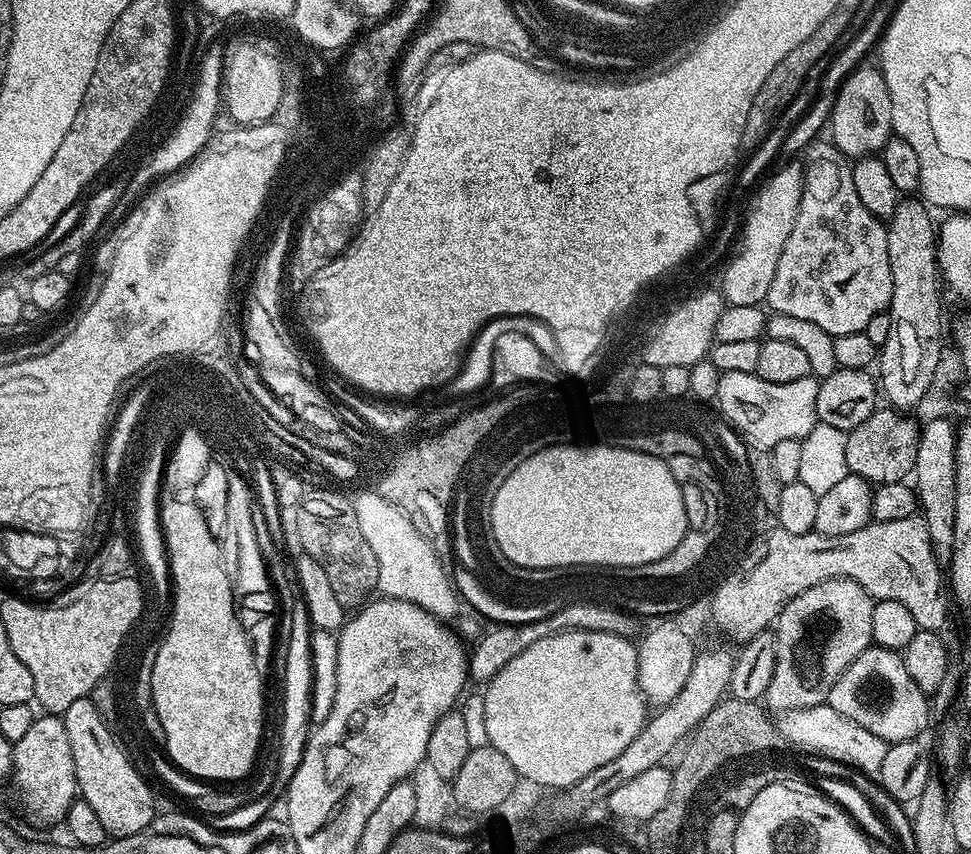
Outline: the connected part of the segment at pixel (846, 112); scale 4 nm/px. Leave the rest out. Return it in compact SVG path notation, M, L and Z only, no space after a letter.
M858 66L840 84L832 114L826 121L827 131L832 131L830 142L845 158L859 158L879 153L893 135L890 114L890 94L886 90L884 75L879 67Z

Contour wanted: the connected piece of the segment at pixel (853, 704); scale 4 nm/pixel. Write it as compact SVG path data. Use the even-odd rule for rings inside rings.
M869 646L850 666L846 666L844 673L836 679L826 701L838 714L850 718L850 722L858 722L858 726L866 726L870 734L878 734L878 738L887 740L889 744L897 744L906 738L914 738L925 731L930 717L930 700L910 678L910 670L906 670L904 657L894 648L877 648Z

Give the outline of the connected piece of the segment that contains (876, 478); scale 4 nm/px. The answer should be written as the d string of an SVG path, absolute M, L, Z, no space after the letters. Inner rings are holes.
M880 406L874 414L870 414L870 418L866 418L866 422L862 422L862 426L852 429L846 438L846 466L849 473L853 476L861 476L873 486L903 481L907 477L907 472L909 475L915 469L921 430L921 425L915 424L908 416L911 415L891 406Z

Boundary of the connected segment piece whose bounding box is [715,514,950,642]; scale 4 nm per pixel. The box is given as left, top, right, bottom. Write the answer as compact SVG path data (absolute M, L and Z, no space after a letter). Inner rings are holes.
M919 515L897 521L870 522L854 530L854 534L831 536L815 530L806 534L790 534L781 528L776 532L772 540L768 540L768 544L764 543L764 548L760 548L760 552L756 552L756 556L752 556L752 560L744 564L744 572L740 572L740 576L732 576L732 580L728 580L724 588L719 587L715 603L715 617L719 621L715 629L717 633L725 633L730 639L743 642L754 638L757 632L769 631L784 607L794 598L798 598L802 590L810 590L810 586L818 586L818 582L834 578L858 582L858 586L862 586L862 590L870 594L873 601L889 600L906 606L906 610L910 610L910 615L914 617L917 629L925 632L940 632L943 629L948 604L950 608L950 593L946 587L945 573L930 546L930 530L926 530L926 522Z

